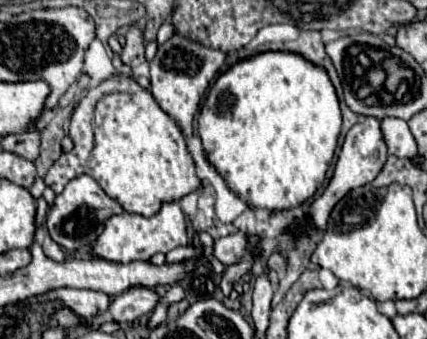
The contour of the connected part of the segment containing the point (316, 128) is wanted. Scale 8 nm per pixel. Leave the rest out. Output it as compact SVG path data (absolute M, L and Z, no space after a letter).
M259 52L233 64L213 82L199 114L199 136L209 162L241 200L271 212L299 206L315 194L333 160L339 132L341 110L327 70L295 52Z

